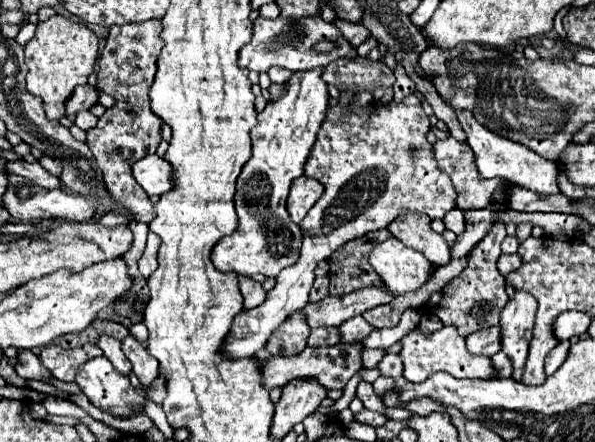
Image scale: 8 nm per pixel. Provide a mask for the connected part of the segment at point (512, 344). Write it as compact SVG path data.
M517 291L513 299L501 311L501 351L513 363L513 379L521 381L521 369L529 353L529 341L533 337L537 301L525 291Z

